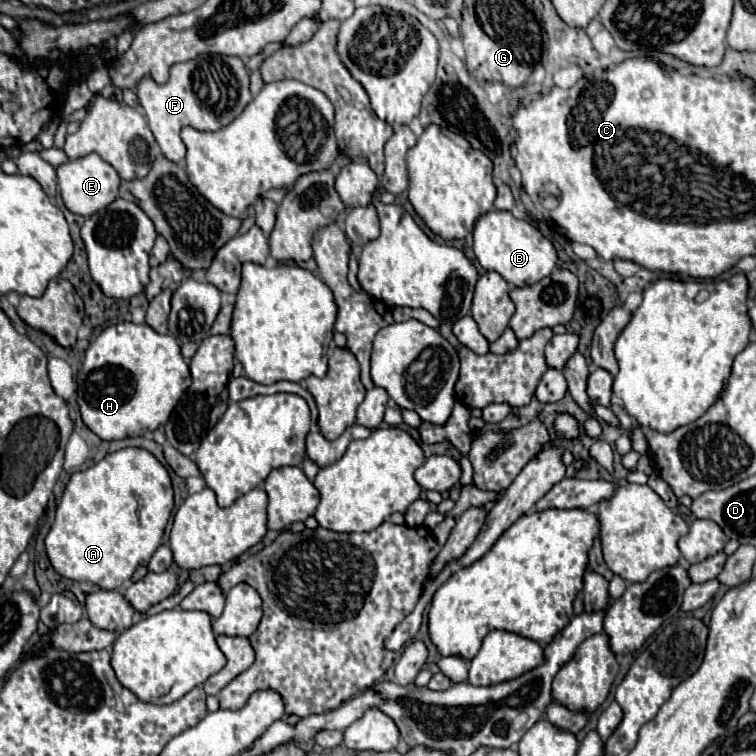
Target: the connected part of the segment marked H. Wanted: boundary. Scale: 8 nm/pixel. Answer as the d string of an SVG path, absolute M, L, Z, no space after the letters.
M121 322L105 328L87 348L85 362L77 376L77 404L85 426L103 440L121 440L141 436L163 426L185 390L191 386L189 366L181 356L181 348L173 336L157 334L147 324Z

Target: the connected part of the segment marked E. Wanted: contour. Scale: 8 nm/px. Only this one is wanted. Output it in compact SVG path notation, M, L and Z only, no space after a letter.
M89 154L79 160L69 160L67 164L61 164L57 168L57 182L59 182L59 192L61 192L61 198L67 206L67 210L87 218L87 216L93 216L95 212L103 210L105 206L109 206L119 196L121 180L111 164L107 164L97 154Z

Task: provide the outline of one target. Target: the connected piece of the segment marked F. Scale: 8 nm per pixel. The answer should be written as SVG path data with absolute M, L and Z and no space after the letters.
M219 54L173 64L171 78L163 86L157 86L151 78L143 78L139 82L137 96L163 156L171 162L183 160L183 140L179 136L181 128L191 126L197 130L221 130L231 124L253 98L249 94L249 74L243 62L235 56Z

